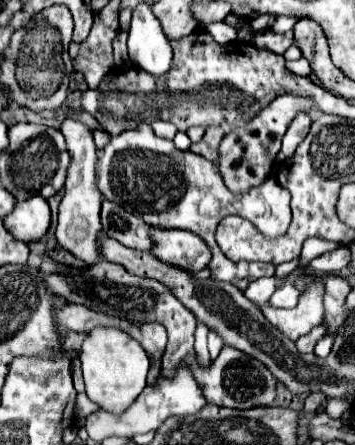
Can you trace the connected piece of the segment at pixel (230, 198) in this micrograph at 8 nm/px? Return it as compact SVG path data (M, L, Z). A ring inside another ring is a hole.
M139 124L137 128L125 130L111 138L99 158L97 178L99 192L107 200L113 200L127 212L143 218L149 226L187 230L201 236L213 256L207 264L213 280L229 282L239 290L245 290L253 280L273 276L271 264L231 262L227 256L223 256L215 242L215 228L225 216L237 214L249 220L261 234L283 236L291 224L289 192L285 192L285 188L281 188L275 178L267 178L261 186L255 186L243 194L235 194L225 186L217 162L211 162L189 150L177 150L171 140L159 138L149 124Z

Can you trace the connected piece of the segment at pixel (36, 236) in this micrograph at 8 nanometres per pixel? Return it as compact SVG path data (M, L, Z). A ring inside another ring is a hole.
M41 196L21 200L15 204L15 210L3 220L5 228L21 242L39 242L49 230L51 212L49 204Z

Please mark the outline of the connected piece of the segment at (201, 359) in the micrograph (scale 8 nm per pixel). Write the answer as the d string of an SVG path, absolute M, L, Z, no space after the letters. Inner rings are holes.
M199 322L197 332L195 332L195 362L201 368L209 368L211 364L211 358L207 352L207 334L209 334L209 328L203 322Z

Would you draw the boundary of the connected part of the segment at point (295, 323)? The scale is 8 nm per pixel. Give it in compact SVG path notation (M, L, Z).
M319 282L313 284L309 292L301 294L299 304L295 308L279 310L279 308L269 308L265 304L261 306L261 312L285 336L289 336L291 340L297 340L299 336L319 326L323 320L323 312L325 312L323 310L323 286Z

